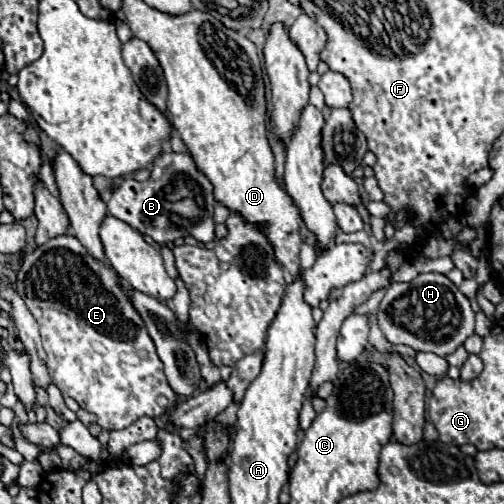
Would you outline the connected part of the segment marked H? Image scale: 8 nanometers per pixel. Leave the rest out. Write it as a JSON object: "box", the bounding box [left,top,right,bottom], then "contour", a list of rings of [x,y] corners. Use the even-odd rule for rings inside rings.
{"box":[378,272,474,358],"contour":[[[434,272],[418,274],[412,282],[406,284],[390,284],[378,308],[378,322],[388,342],[406,344],[416,352],[432,352],[442,358],[456,352],[474,334],[474,312],[470,308],[468,298],[444,274],[434,274]]]}

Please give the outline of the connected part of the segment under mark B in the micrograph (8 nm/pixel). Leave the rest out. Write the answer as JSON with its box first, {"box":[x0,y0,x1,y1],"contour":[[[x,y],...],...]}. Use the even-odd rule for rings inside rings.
{"box":[106,152,216,244],"contour":[[[164,152],[164,154],[160,154],[154,160],[154,168],[152,168],[150,180],[138,182],[132,176],[124,178],[122,184],[116,186],[116,192],[110,196],[106,206],[108,206],[108,214],[110,216],[120,218],[122,222],[130,224],[140,234],[150,236],[158,244],[174,242],[178,238],[186,238],[188,234],[192,234],[198,242],[210,242],[210,240],[214,240],[212,214],[214,214],[214,204],[216,204],[216,200],[214,200],[214,196],[210,192],[212,192],[212,184],[208,182],[208,178],[202,172],[196,170],[196,164],[194,164],[194,160],[192,160],[192,156],[188,152],[184,152],[184,154]],[[188,186],[192,186],[196,206],[198,206],[198,210],[202,210],[198,220],[196,220],[196,224],[194,224],[194,218],[184,222],[184,220],[176,220],[176,216],[174,216],[176,202],[182,200],[180,188],[186,188],[188,196],[192,194],[192,190]],[[210,224],[212,224],[212,232],[210,232]],[[210,234],[212,234],[212,238],[210,238]]]}

